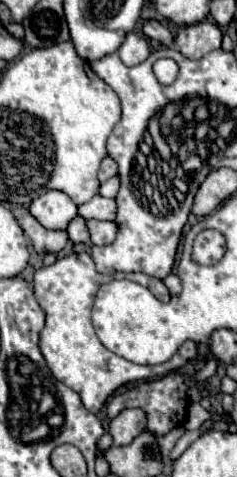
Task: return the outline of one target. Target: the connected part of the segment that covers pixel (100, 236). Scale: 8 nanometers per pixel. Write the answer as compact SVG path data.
M89 219L87 221L87 229L91 235L91 243L93 245L107 245L115 239L117 235L117 227L113 221L97 221L97 219Z

